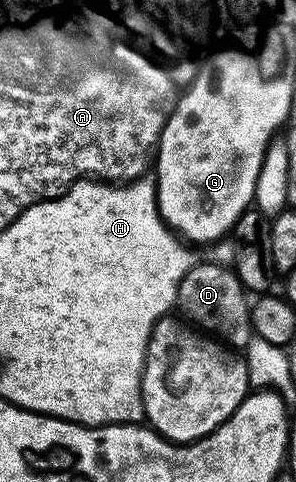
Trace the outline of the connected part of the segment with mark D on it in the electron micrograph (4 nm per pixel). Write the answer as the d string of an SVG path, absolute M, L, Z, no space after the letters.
M204 261L194 264L184 275L177 290L176 306L190 324L211 334L233 349L244 349L253 338L250 325L249 299L236 272Z

